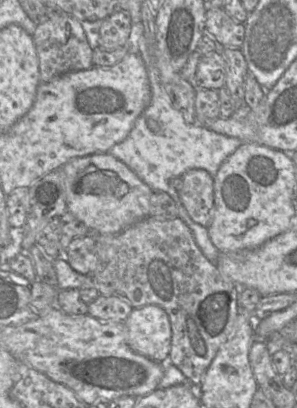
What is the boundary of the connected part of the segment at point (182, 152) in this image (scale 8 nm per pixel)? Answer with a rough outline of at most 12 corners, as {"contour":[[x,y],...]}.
{"contour":[[138,38],[150,102],[110,150],[178,218],[212,263],[219,251],[169,181],[190,169],[214,176],[243,143],[172,107]]}

